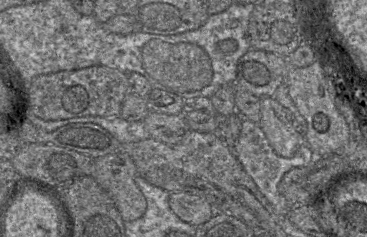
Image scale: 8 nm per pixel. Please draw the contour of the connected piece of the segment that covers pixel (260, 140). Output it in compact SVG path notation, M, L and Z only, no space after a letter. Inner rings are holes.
M242 119L241 130L233 147L234 154L246 173L252 178L260 192L266 197L278 217L286 217L289 212L288 204L279 192L279 182L283 175L294 167L306 166L315 159L313 150L307 143L301 141L292 157L279 156L270 145L259 123Z

